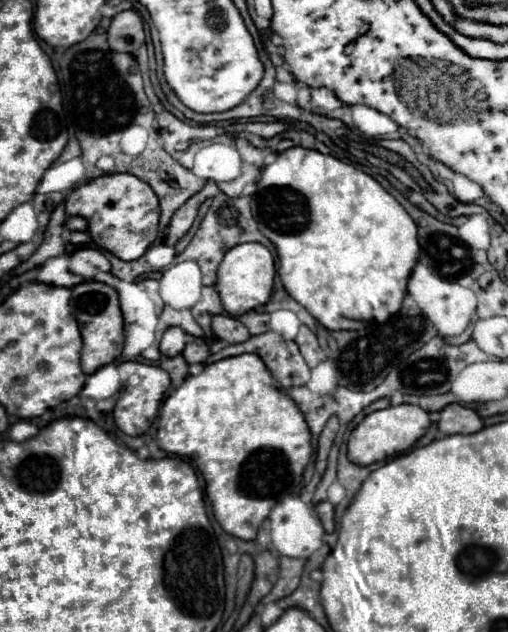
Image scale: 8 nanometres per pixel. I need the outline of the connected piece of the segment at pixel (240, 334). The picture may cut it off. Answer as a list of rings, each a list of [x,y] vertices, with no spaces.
[[[215,315],[213,321],[211,321],[211,329],[219,339],[225,339],[231,345],[233,343],[243,343],[251,337],[247,327],[239,319],[233,319],[229,315]]]

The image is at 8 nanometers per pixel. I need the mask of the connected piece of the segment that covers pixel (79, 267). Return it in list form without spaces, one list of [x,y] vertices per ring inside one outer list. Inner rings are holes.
[[[93,247],[77,249],[75,253],[71,253],[69,263],[71,263],[71,273],[81,275],[85,279],[93,279],[97,273],[111,269],[111,263],[107,261],[107,257]]]

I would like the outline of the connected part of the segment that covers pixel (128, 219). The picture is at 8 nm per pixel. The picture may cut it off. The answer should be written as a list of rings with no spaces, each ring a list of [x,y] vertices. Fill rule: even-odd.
[[[107,173],[101,177],[95,177],[83,185],[79,185],[77,189],[73,189],[67,197],[65,197],[65,207],[67,207],[67,215],[81,215],[89,221],[89,235],[91,239],[111,251],[113,255],[117,255],[123,261],[135,261],[139,259],[149,245],[155,241],[157,237],[157,225],[159,225],[159,197],[155,197],[155,191],[141,181],[135,175],[129,173]]]

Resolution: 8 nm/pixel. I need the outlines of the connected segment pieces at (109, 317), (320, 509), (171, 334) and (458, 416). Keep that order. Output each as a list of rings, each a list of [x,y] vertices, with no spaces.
[[[83,281],[71,289],[71,311],[79,323],[83,337],[81,369],[83,373],[93,373],[99,367],[113,363],[123,349],[123,316],[117,301],[117,291],[99,281]]]
[[[321,501],[321,503],[315,505],[315,511],[317,511],[317,515],[319,515],[319,519],[321,519],[323,527],[325,527],[325,531],[327,531],[327,533],[333,533],[333,529],[335,529],[333,505],[331,505],[329,501]]]
[[[169,327],[161,339],[161,353],[167,357],[179,355],[187,345],[187,333],[179,327]]]
[[[451,403],[441,411],[439,431],[443,435],[455,435],[455,433],[469,435],[477,433],[479,429],[483,429],[483,421],[473,409],[467,409],[459,403]]]

